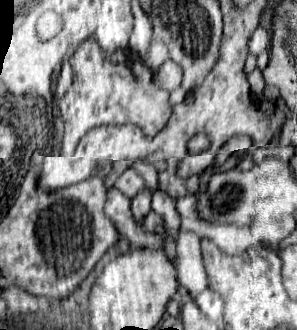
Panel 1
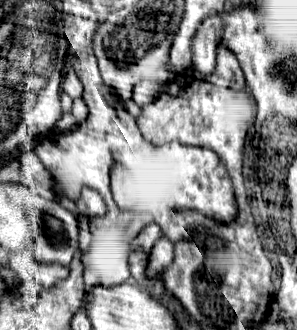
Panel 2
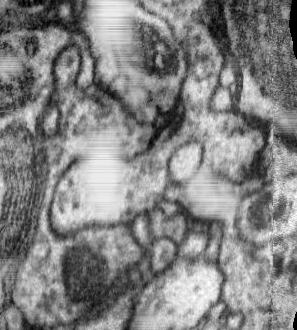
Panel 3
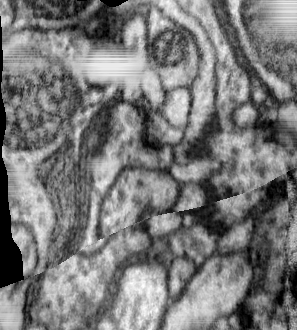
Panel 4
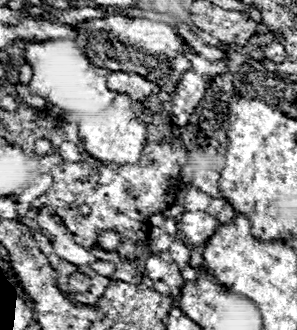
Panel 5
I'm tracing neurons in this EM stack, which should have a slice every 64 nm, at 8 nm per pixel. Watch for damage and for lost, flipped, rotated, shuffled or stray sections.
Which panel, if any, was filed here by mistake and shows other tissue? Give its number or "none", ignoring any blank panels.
5

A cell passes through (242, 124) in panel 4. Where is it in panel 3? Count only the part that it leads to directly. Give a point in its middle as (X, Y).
(220, 102)

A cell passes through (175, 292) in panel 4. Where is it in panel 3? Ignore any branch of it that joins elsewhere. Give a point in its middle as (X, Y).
(163, 253)

